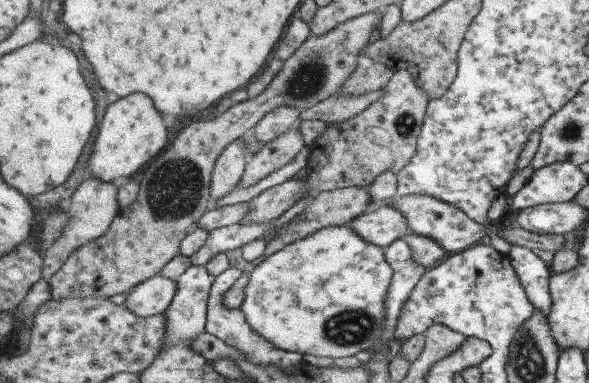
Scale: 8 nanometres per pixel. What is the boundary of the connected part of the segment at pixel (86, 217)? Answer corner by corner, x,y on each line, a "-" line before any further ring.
86,176
78,189
74,192
67,203
69,214
69,224
63,235
45,252
45,263
43,268
43,278
47,281
53,277
65,264
69,256
80,246
93,240
99,239
110,227
112,221
120,212
119,203
120,181
105,181
104,179

